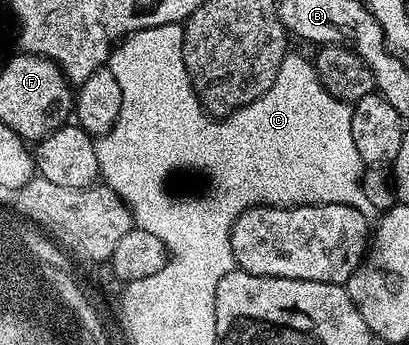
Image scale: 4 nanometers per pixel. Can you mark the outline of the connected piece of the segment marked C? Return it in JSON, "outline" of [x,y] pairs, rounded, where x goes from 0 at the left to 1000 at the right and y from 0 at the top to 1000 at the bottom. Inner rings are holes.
{"outline":[[[438,70],[389,72],[364,84],[340,84],[320,96],[284,133],[271,165],[259,180],[259,197],[289,229],[289,252],[298,252],[298,310],[279,368],[235,409],[235,446],[244,475],[244,513],[252,533],[291,565],[323,612],[323,638],[337,629],[577,629],[594,606],[616,594],[853,594],[892,623],[912,614],[905,577],[895,577],[895,554],[885,554],[880,510],[890,504],[892,481],[875,449],[875,426],[866,426],[866,380],[861,377],[861,304],[831,293],[787,252],[773,214],[770,186],[743,165],[731,165],[721,148],[697,162],[689,194],[675,220],[675,238],[628,293],[589,316],[575,316],[545,345],[521,345],[499,325],[479,261],[455,206],[450,180],[450,90]]]}

